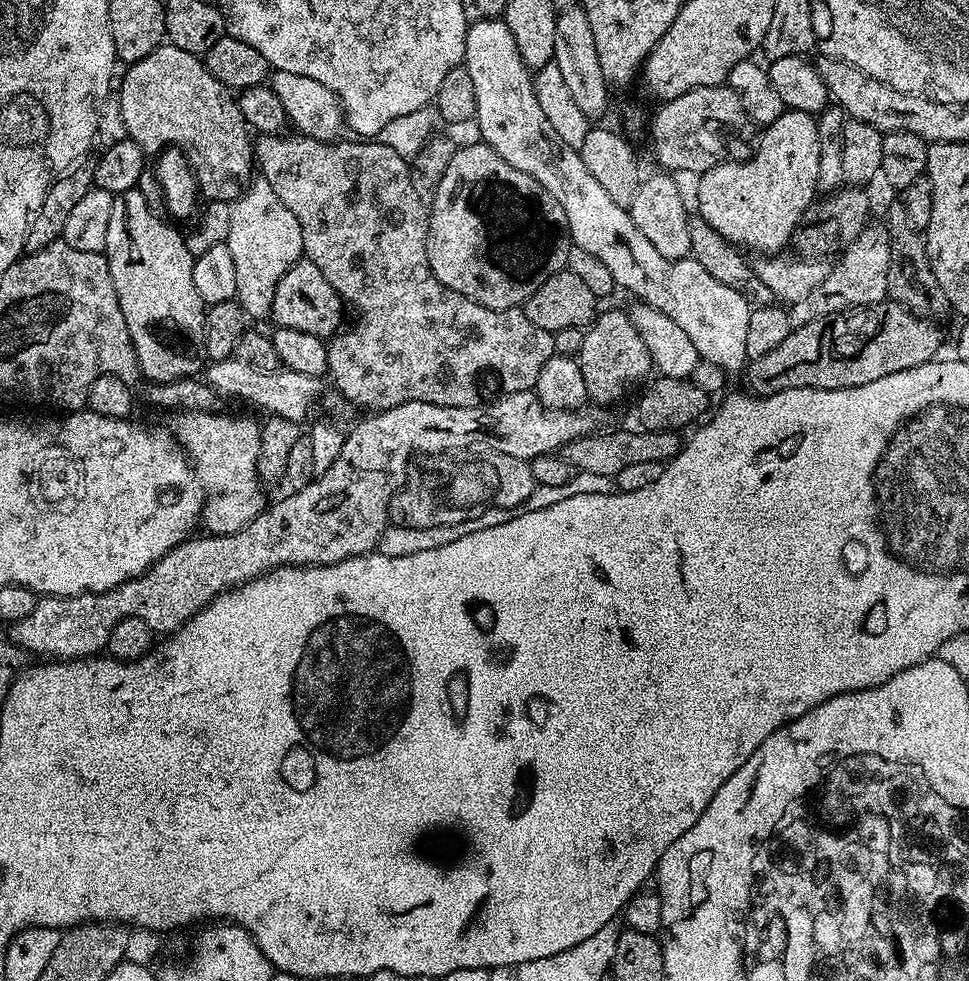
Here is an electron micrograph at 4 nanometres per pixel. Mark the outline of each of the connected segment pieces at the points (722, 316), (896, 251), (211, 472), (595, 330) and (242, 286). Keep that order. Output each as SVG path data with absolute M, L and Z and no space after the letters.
M489 18L487 20L474 20L468 25L466 34L466 50L464 63L474 84L474 96L477 99L477 108L474 119L480 127L480 138L483 143L489 144L498 155L506 158L514 170L522 170L530 174L543 186L547 192L562 206L568 223L568 233L572 235L573 245L588 253L594 254L606 265L610 274L614 274L617 289L629 292L636 296L637 301L654 306L654 310L662 310L666 318L678 322L682 331L694 342L694 350L702 360L714 362L714 366L722 366L725 370L732 368L743 369L746 364L746 342L742 338L742 330L748 321L750 302L738 290L730 290L730 286L722 286L718 278L706 272L693 258L671 260L662 258L654 246L650 246L650 238L634 226L632 215L623 204L616 204L601 184L594 179L594 174L586 170L586 162L582 162L579 151L572 149L550 126L549 119L538 106L535 97L533 73L524 64L522 54L518 50L518 42L514 42L514 34L510 34L510 26L502 18Z
M896 200L889 206L884 224L891 246L890 264L887 267L887 297L923 319L941 319L940 316L948 314L951 307L933 270L930 269L923 237L910 222L903 201Z
M180 410L171 435L192 465L204 494L202 524L209 533L225 536L242 530L266 507L256 463L260 457L260 424L248 416L227 416L217 410Z
M601 311L596 319L588 325L582 338L582 350L579 354L582 379L586 381L588 400L596 404L612 404L631 384L636 384L647 372L653 371L650 350L646 350L646 342L638 334L636 327L632 325L632 317L627 311L604 312Z
M256 178L249 183L244 189L241 196L237 196L231 201L232 213L230 214L230 234L226 243L230 248L230 255L234 258L235 273L237 274L237 290L235 299L238 301L241 308L244 310L245 317L260 320L263 316L267 317L272 311L272 303L274 302L274 290L278 286L278 282L282 278L282 274L286 274L286 270L290 270L290 266L294 266L304 256L304 243L302 242L302 226L298 226L298 218L294 218L294 214L290 210L286 210L286 206L278 198L278 194L274 194L274 190L270 186L270 182L263 178Z

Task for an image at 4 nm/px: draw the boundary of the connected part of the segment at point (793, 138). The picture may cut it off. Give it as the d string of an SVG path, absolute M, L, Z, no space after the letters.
M785 110L780 117L767 125L760 136L760 145L749 160L732 160L729 164L713 163L708 171L699 173L696 184L698 215L706 220L725 240L733 246L746 244L766 254L776 254L789 247L794 233L801 227L804 211L812 204L818 193L820 171L818 170L818 126L811 112Z

